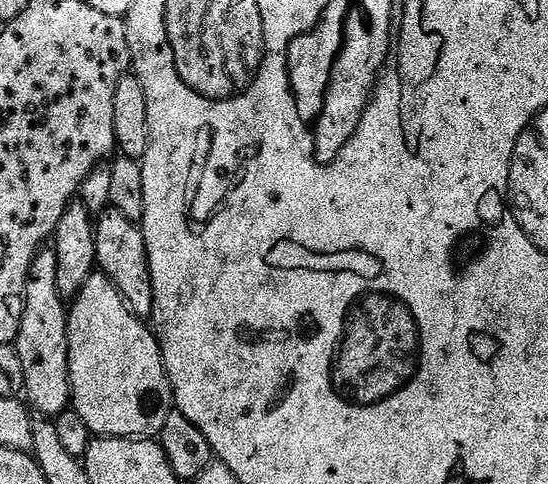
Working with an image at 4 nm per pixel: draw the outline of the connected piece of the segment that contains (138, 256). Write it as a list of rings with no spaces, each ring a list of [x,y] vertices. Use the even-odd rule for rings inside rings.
[[[109,209],[98,216],[95,225],[96,265],[99,274],[105,275],[116,286],[118,293],[124,298],[124,304],[139,319],[147,320],[152,314],[154,289],[141,224],[134,223],[128,217],[122,217],[122,213]]]

